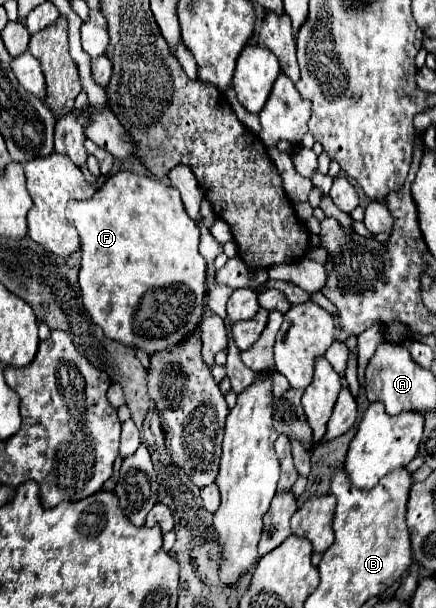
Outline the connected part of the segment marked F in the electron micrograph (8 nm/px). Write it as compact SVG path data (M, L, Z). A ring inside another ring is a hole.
M117 172L117 174L107 178L103 188L99 188L91 200L71 200L68 203L67 210L71 224L77 228L79 236L81 236L81 270L79 270L81 298L83 298L83 304L85 304L87 312L91 314L93 322L99 324L109 338L119 340L119 342L123 342L131 348L141 348L147 354L153 354L155 350L167 350L171 344L181 342L191 332L191 326L197 326L201 322L201 318L203 318L201 300L203 300L203 294L205 294L207 262L199 254L199 228L189 218L189 214L187 214L187 210L181 202L179 190L175 190L173 186L167 186L167 184L155 180L155 178L149 178L149 176L139 176L139 174L133 174L133 172Z

